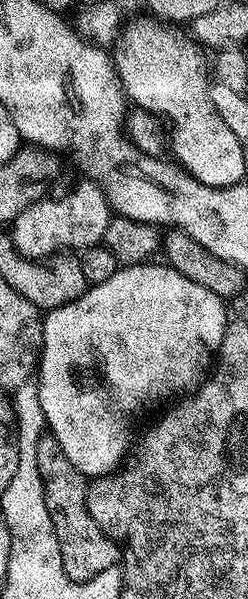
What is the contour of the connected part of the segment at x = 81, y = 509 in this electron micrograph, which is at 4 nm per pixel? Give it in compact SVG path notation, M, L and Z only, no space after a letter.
M41 438L38 451L38 472L42 473L46 509L49 510L54 533L57 534L58 539L64 539L61 553L68 555L64 568L69 577L80 583L86 583L88 579L105 573L106 569L117 566L122 559L122 548L114 539L104 543L100 526L96 524L94 517L90 517L89 480L78 469L74 469L74 465L70 465L70 457L62 453L62 445L58 445L56 439Z

